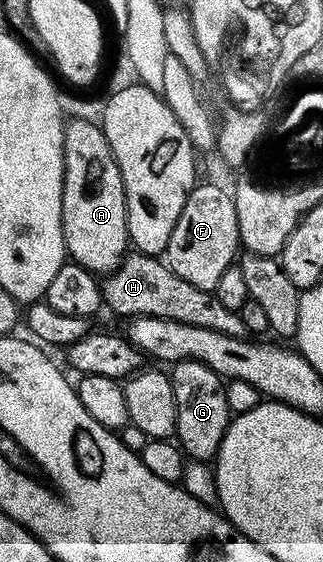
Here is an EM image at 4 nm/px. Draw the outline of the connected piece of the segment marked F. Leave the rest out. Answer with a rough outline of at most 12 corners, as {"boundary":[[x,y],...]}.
{"boundary":[[195,184],[164,254],[212,291],[240,253],[233,196]]}

